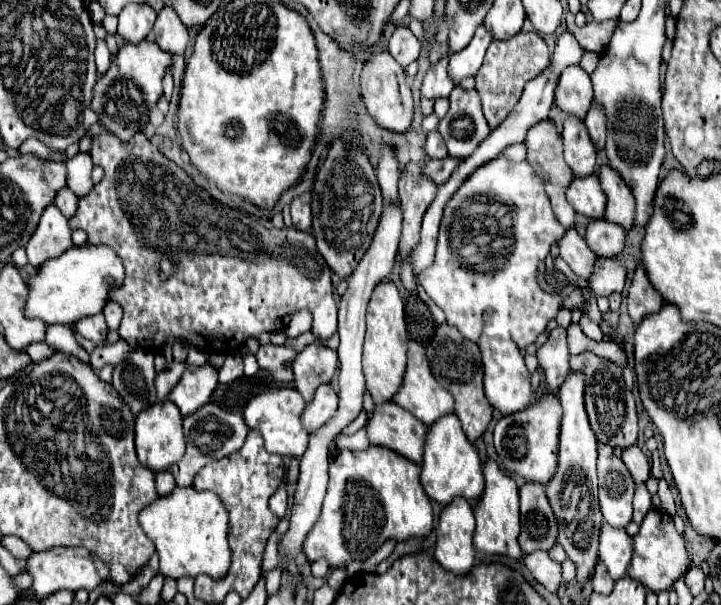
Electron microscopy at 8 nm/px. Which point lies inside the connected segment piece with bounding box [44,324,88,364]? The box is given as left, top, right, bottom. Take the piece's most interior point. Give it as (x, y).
(60, 336)

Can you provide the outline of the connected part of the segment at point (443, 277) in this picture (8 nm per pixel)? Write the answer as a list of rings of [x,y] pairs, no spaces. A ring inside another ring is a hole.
[[[500,154],[498,158],[478,168],[450,198],[438,234],[438,258],[430,268],[418,274],[418,284],[442,308],[446,322],[454,324],[462,336],[472,342],[478,342],[482,334],[482,315],[488,306],[492,306],[496,312],[512,312],[512,321],[524,322],[524,335],[516,338],[516,344],[520,348],[526,348],[528,344],[536,342],[536,338],[546,330],[548,322],[556,318],[558,310],[564,306],[564,296],[560,292],[544,290],[536,280],[538,264],[544,262],[550,254],[550,248],[560,242],[564,230],[566,228],[556,220],[552,212],[550,200],[544,192],[544,180],[534,172],[528,160],[510,162],[504,154]],[[498,180],[510,180],[510,202],[506,198],[508,194],[502,190],[502,182]]]

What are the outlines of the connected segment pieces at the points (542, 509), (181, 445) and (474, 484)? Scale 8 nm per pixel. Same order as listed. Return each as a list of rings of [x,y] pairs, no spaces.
[[[526,482],[520,488],[520,546],[524,554],[550,550],[558,538],[558,522],[546,500],[542,484]]]
[[[168,400],[156,402],[154,406],[146,408],[146,412],[140,412],[136,416],[136,452],[138,460],[150,468],[152,472],[164,472],[168,470],[174,462],[178,462],[184,454],[186,440],[182,434],[182,414],[174,404]]]
[[[454,414],[442,416],[442,420],[434,424],[434,428],[428,428],[424,462],[420,468],[422,468],[420,482],[424,486],[424,492],[442,506],[450,504],[456,496],[466,498],[470,504],[482,498],[484,492],[482,460],[478,456],[478,450],[466,440],[466,436],[462,436],[462,426],[458,424],[458,418]]]

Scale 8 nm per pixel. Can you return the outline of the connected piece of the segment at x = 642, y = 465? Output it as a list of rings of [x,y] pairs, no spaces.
[[[630,446],[630,448],[622,450],[622,460],[624,460],[626,468],[630,470],[634,482],[646,484],[646,480],[650,476],[650,464],[648,464],[646,454],[638,446]]]

